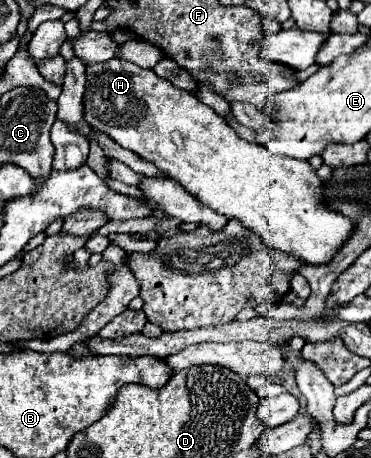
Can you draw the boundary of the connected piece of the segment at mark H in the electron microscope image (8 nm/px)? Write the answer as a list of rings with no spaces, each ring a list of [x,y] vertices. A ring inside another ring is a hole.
[[[122,58],[86,66],[84,118],[94,130],[104,132],[122,148],[136,152],[164,170],[214,212],[224,214],[226,218],[238,218],[244,226],[258,232],[268,246],[292,254],[306,264],[328,264],[352,236],[352,220],[328,208],[322,194],[322,180],[308,160],[276,156],[262,144],[242,140],[210,106],[202,104],[192,92],[174,88],[168,80],[156,76],[154,70],[140,68]]]

